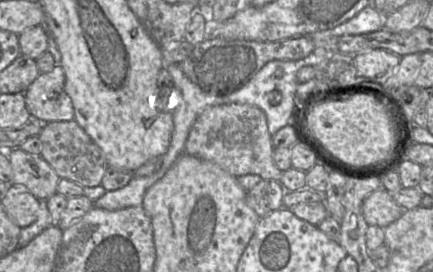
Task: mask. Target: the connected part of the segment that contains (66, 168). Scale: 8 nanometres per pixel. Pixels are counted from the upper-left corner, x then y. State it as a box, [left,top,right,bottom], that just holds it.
[38,119,108,188]

